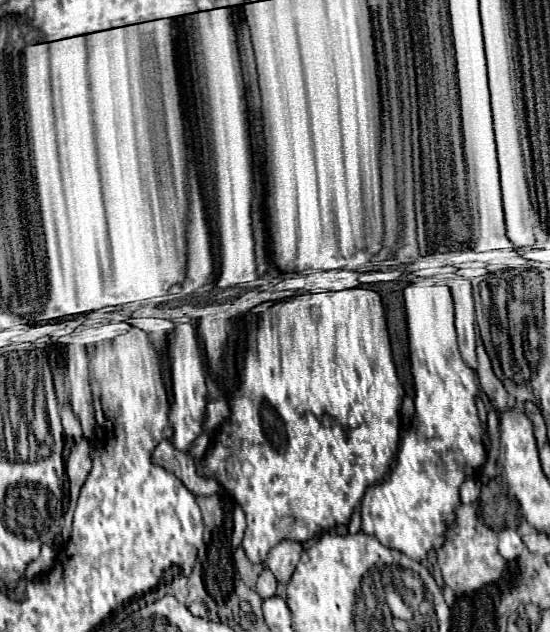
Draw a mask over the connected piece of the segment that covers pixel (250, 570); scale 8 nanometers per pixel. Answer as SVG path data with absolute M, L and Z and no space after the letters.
M237 547L237 551L235 551L235 567L237 567L241 579L243 579L243 581L249 581L249 585L251 585L253 581L257 581L257 577L267 569L265 563L251 563L251 561L247 559L243 547Z

